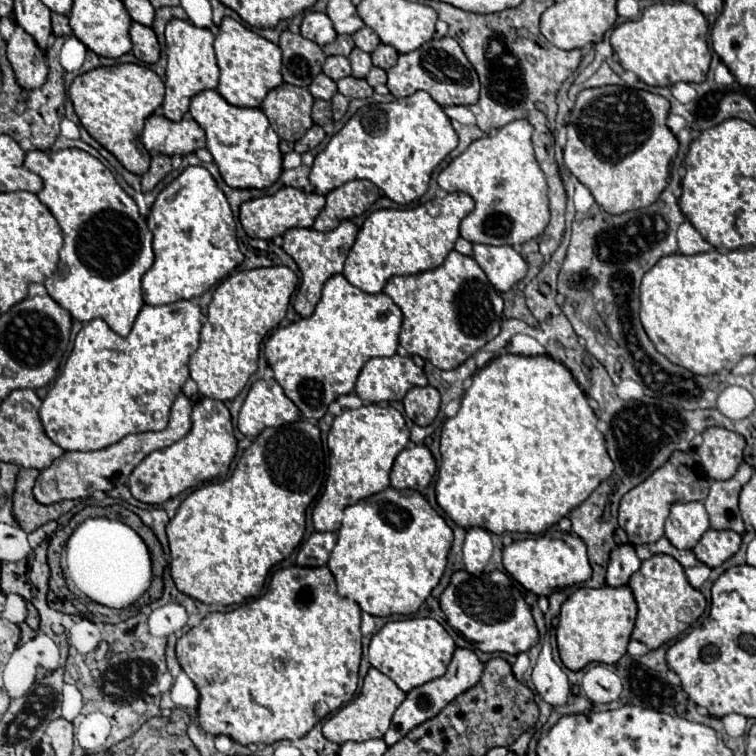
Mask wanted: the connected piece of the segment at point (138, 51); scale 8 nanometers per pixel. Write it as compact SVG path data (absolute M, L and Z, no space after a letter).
M143 24L131 26L131 42L133 42L133 54L143 64L155 64L159 60L159 44L155 38L155 32Z

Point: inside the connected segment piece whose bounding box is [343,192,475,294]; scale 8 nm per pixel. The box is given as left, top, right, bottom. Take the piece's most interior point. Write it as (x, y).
(393, 242)

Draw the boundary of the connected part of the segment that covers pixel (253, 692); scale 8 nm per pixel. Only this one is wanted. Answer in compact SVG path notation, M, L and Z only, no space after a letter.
M291 566L291 568L283 568L277 570L267 586L267 592L255 600L249 600L245 604L241 604L235 610L229 612L213 612L209 616L205 616L195 628L191 628L189 632L185 632L179 640L177 640L177 660L183 668L183 672L193 680L193 684L199 690L199 706L197 706L197 714L199 714L199 724L201 728L211 734L211 736L229 736L231 740L239 742L239 744L273 744L279 740L295 740L295 738L303 738L317 722L319 716L315 714L313 706L321 700L325 700L329 704L331 710L337 710L339 706L343 706L345 702L351 700L351 696L357 690L357 678L359 678L359 662L361 662L361 608L347 598L341 598L335 592L335 578L331 574L331 570L327 566L321 568L301 568L301 566Z

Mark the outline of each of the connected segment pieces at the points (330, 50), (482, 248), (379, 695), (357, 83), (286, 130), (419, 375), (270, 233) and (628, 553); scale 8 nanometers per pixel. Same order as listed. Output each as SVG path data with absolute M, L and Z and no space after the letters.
M337 36L335 42L323 46L323 52L327 56L349 56L353 48L355 48L355 44L353 44L351 36Z
M475 244L473 258L499 292L509 292L527 274L527 262L511 246Z
M371 668L365 676L359 696L353 702L349 702L347 706L343 706L341 710L337 710L335 714L331 714L323 722L323 736L335 744L345 744L347 740L365 742L371 738L383 738L383 734L387 732L387 728L391 724L395 710L399 708L399 704L403 700L405 700L405 692L401 692L397 688L397 684L391 678L387 678L385 674L381 674L377 668Z
M353 76L341 78L337 82L337 86L339 86L339 92L349 100L351 98L369 98L369 96L373 96L373 88L365 80L359 80L359 78L353 78Z
M281 84L271 90L261 104L273 130L287 142L297 142L313 126L311 108L313 96L309 90L291 84Z
M391 356L391 358L371 358L359 378L357 378L357 386L355 386L355 394L369 402L369 404L377 404L377 402L393 402L393 400L403 400L405 394L411 390L411 388L417 388L417 386L425 386L427 384L427 376L423 374L421 368L415 366L415 362L411 360L411 356Z
M285 186L273 196L255 198L255 200L241 204L239 220L247 236L261 238L261 240L273 240L275 236L283 236L289 228L311 228L323 208L325 208L325 196Z
M629 544L617 546L611 552L611 562L607 568L607 584L611 588L619 588L619 586L627 586L629 578L639 570L641 560L637 558L635 550Z

